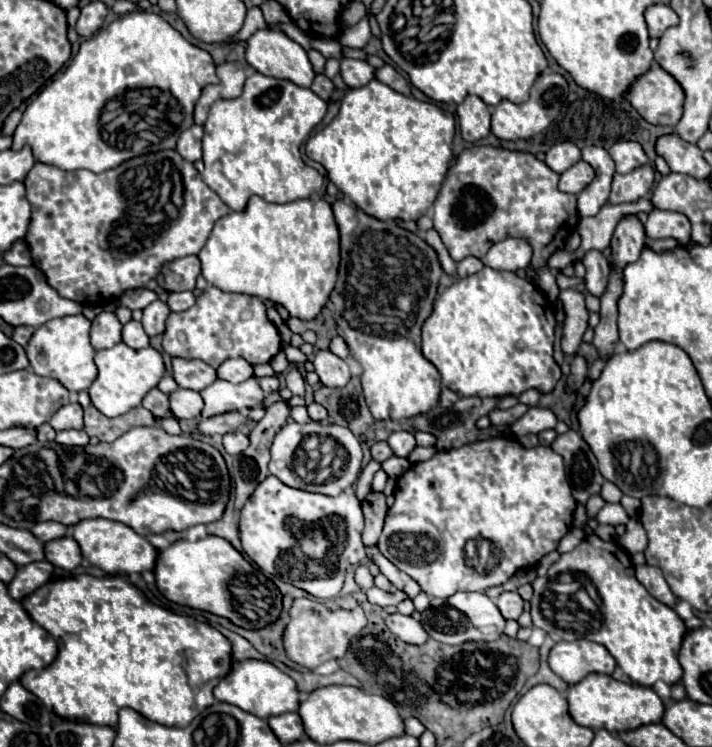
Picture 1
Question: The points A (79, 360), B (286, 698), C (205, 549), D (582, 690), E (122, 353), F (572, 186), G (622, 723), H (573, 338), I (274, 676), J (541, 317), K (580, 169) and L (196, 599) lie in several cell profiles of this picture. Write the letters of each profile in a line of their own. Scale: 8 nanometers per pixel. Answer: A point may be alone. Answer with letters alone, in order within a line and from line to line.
A
B I
C L
D G
E
F K
H
J

